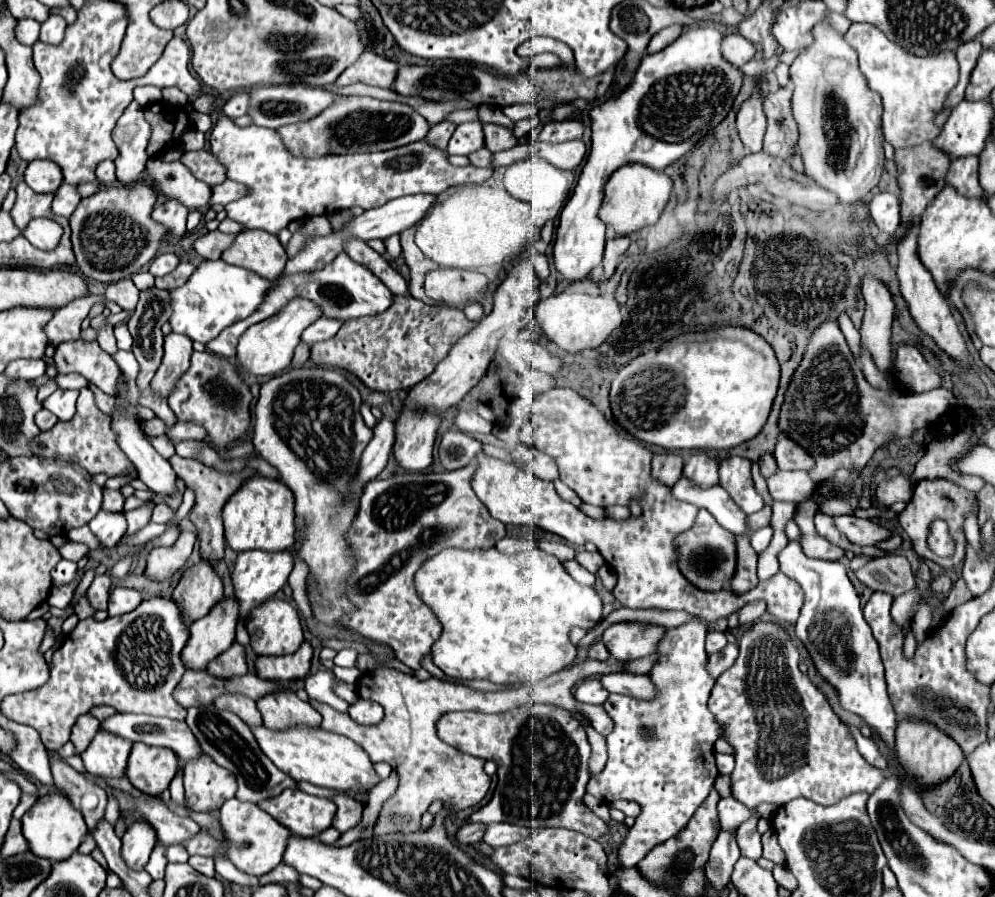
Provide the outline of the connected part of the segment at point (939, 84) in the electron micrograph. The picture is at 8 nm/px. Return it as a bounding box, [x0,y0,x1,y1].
[845,22,959,148]

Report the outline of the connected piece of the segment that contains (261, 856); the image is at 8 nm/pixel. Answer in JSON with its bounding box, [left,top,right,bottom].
[219,798,291,876]

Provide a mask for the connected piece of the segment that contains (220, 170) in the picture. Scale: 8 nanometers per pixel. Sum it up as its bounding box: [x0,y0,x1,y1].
[181,150,227,186]

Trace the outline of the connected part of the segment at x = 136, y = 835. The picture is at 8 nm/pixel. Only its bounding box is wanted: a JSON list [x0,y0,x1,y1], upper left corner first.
[123,822,155,870]

